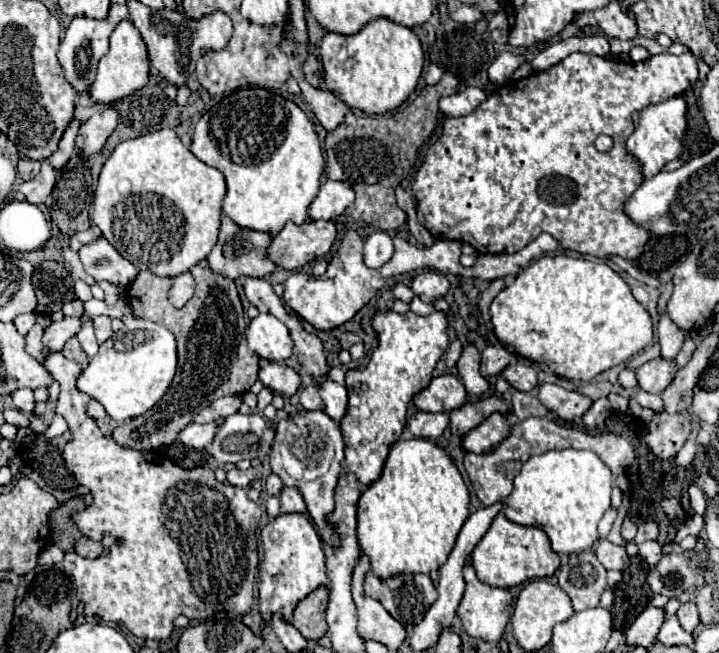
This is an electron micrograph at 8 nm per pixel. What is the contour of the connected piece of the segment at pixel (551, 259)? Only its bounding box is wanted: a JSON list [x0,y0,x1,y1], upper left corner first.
[489,254,653,382]

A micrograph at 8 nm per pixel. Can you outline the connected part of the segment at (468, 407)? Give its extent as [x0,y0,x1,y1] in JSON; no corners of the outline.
[449,396,509,436]

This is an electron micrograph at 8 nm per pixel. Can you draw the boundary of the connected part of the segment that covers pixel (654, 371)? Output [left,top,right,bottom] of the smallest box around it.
[635,358,677,394]

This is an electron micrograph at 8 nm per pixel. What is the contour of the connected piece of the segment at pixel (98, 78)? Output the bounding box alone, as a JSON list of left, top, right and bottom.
[89,20,149,106]

